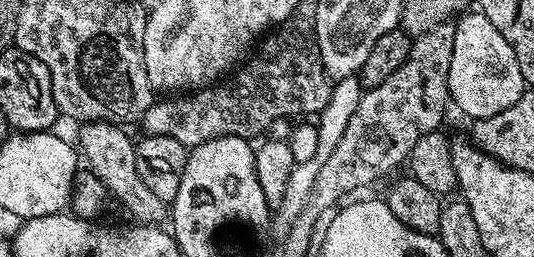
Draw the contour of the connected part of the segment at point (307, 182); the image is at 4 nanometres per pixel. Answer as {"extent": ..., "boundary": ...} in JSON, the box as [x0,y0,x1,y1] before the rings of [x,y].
{"extent":[270,77,364,236],"boundary":[[[355,77],[338,80],[332,86],[329,103],[317,116],[317,126],[319,128],[317,151],[313,153],[313,157],[309,157],[309,161],[296,163],[293,173],[289,173],[289,185],[285,185],[285,197],[281,197],[281,201],[274,208],[270,230],[274,234],[277,233],[276,236],[287,235],[293,221],[297,221],[297,213],[301,213],[301,208],[305,205],[305,200],[309,197],[310,190],[313,189],[313,181],[317,177],[321,165],[325,165],[325,161],[329,161],[333,149],[337,149],[337,141],[341,141],[341,136],[345,133],[345,125],[349,125],[349,117],[353,117],[353,113],[357,113],[357,105],[361,101],[364,90],[363,84]]]}

